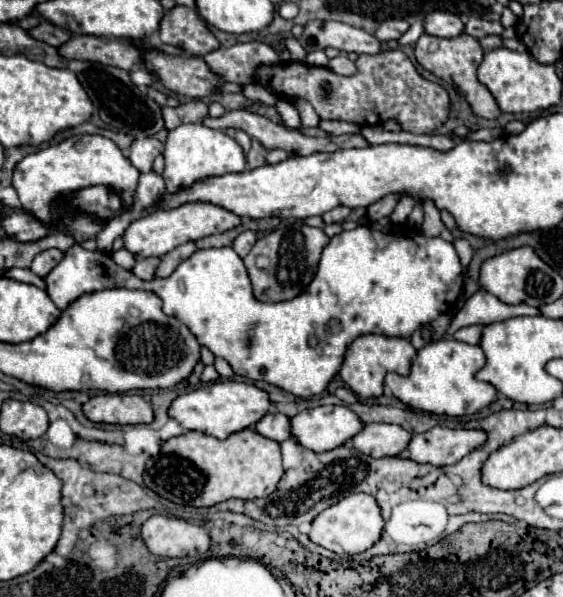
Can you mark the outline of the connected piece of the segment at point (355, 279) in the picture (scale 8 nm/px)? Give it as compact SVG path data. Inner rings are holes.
M370 222L356 226L354 230L342 230L340 234L336 234L324 248L318 272L308 290L300 298L288 302L256 302L244 262L228 246L196 250L168 278L154 278L150 282L144 282L132 272L120 268L110 254L88 252L82 246L74 244L56 264L52 274L48 274L46 292L60 310L64 310L72 300L86 292L98 292L106 288L138 288L156 292L164 302L164 314L176 316L180 322L184 322L198 338L200 346L206 346L214 356L228 360L234 374L246 376L250 380L264 380L296 396L308 398L324 392L332 376L342 366L346 346L356 336L384 334L408 338L416 328L436 320L456 302L462 290L462 280L464 270L450 242L442 238L428 238L422 232L402 224L380 226L378 222Z

